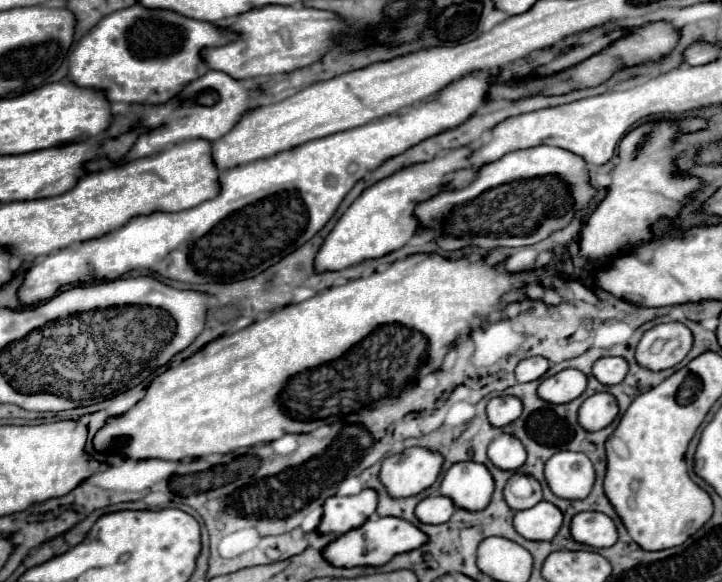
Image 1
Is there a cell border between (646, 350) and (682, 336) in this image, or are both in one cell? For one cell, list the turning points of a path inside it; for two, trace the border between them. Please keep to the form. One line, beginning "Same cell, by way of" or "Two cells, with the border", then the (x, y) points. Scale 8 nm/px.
Same cell, by way of (648, 341), (659, 332), (684, 333)

